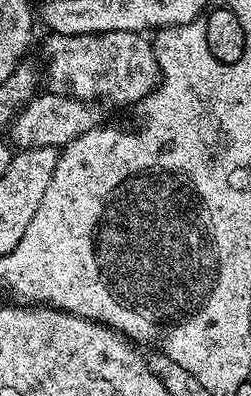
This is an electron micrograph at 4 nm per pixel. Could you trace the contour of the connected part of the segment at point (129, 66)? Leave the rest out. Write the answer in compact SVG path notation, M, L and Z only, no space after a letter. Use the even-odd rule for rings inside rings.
M102 32L101 34L81 34L80 36L56 36L48 35L48 40L43 44L43 52L47 55L47 76L45 72L45 80L49 83L50 91L61 94L62 96L72 96L78 100L88 102L100 102L99 100L112 100L115 104L135 104L146 101L147 97L155 91L160 85L159 67L157 66L157 58L154 57L152 41L148 39L142 32Z

